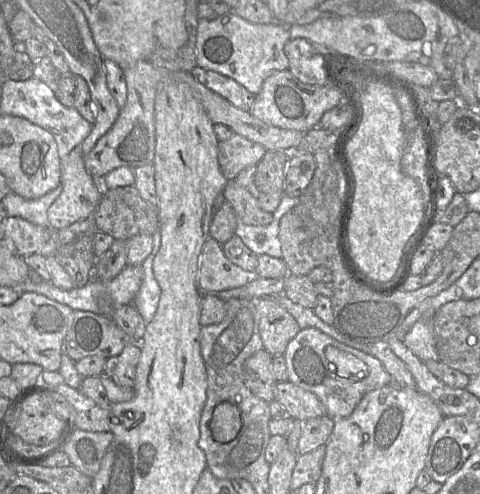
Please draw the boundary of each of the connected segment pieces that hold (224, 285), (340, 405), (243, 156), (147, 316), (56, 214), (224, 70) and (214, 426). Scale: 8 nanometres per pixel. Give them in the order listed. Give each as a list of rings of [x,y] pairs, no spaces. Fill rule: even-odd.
[[[209,237],[198,256],[197,284],[202,293],[220,292],[245,286],[253,279],[254,272],[248,272],[229,261],[222,245]]]
[[[314,327],[300,329],[288,343],[283,355],[288,370],[287,381],[315,394],[323,404],[326,415],[334,421],[350,416],[366,393],[389,385],[392,380],[377,358],[357,350],[345,342],[338,341]],[[328,345],[333,345],[362,360],[369,370],[367,377],[359,381],[337,377],[332,372],[332,366],[325,357],[325,349]]]
[[[234,133],[229,139],[218,142],[218,163],[223,176],[229,181],[234,180],[243,169],[257,165],[267,150],[258,143]]]
[[[159,229],[152,235],[153,247],[151,253],[141,264],[143,271],[141,286],[135,295],[132,305],[139,312],[144,322],[148,324],[154,317],[160,300],[161,289],[154,277],[152,263],[161,244],[161,233]]]
[[[82,143],[76,146],[67,156],[60,159],[60,167],[62,191],[48,208],[48,227],[54,231],[92,216],[102,198],[95,179],[85,168]]]
[[[232,10],[214,20],[198,20],[196,63],[201,68],[233,79],[256,96],[269,75],[289,69],[284,46],[290,39],[289,26],[278,22],[251,23]]]
[[[228,401],[219,403],[210,421],[213,439],[220,443],[228,443],[235,439],[242,426],[238,407]]]

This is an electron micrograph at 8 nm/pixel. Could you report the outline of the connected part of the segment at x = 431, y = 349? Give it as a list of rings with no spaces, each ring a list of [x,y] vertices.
[[[431,318],[417,321],[404,336],[403,342],[423,362],[439,361]]]

